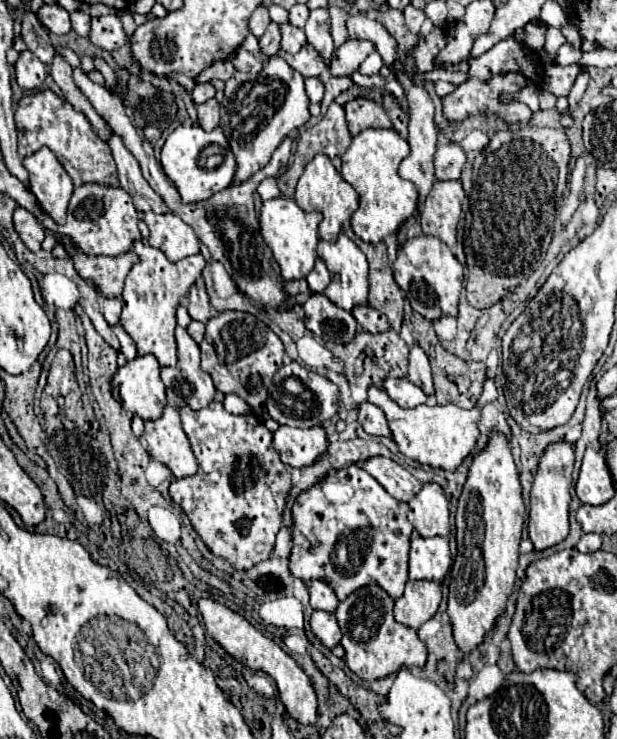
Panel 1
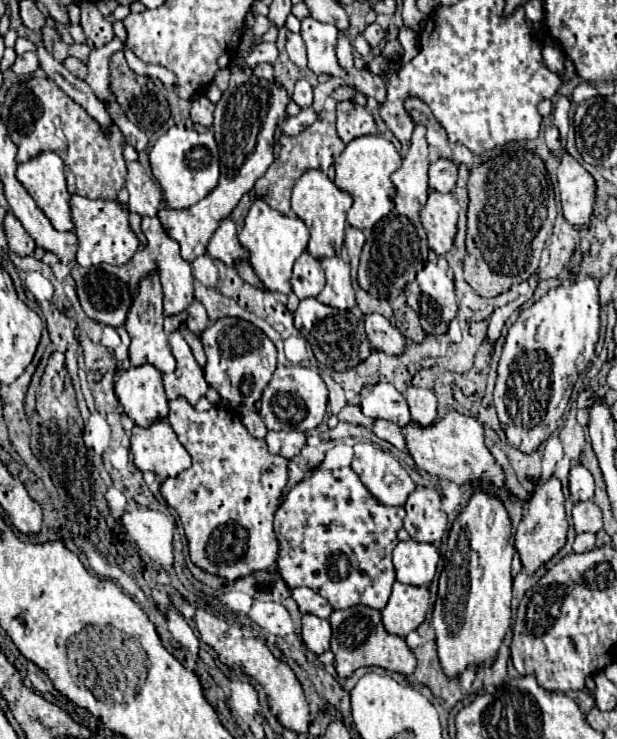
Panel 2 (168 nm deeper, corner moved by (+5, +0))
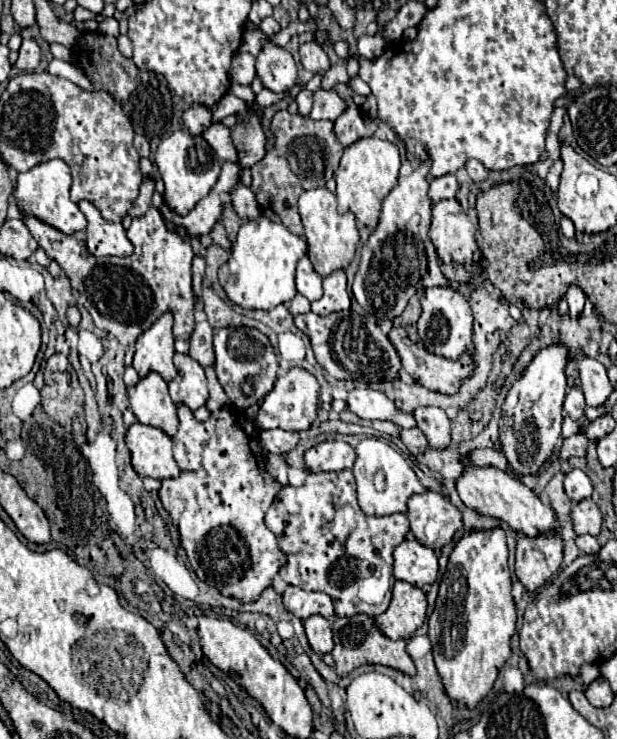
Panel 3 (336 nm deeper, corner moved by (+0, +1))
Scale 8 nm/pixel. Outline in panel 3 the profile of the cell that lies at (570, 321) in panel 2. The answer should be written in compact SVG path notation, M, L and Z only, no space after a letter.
M554 343L540 349L524 367L520 377L512 383L502 405L500 439L508 463L518 473L534 473L552 455L562 429L562 403L566 397L568 377L566 365L570 349L564 343Z

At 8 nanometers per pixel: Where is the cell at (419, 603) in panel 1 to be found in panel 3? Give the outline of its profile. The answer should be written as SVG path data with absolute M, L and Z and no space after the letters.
M396 581L390 607L376 617L376 625L390 639L408 639L426 621L426 593L406 581Z

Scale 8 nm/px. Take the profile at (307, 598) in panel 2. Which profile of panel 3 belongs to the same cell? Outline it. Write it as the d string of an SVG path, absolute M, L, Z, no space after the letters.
M288 585L282 593L282 599L284 607L302 621L312 615L322 615L326 619L334 615L334 603L326 593L310 593L300 587Z

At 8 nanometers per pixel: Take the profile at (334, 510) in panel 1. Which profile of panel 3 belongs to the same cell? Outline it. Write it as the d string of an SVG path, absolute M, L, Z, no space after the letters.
M352 469L308 473L304 485L284 487L266 513L266 527L278 537L278 545L282 553L286 553L286 565L280 569L280 577L288 585L300 587L304 591L328 593L334 601L334 611L338 617L352 617L356 613L378 617L388 609L392 585L396 581L392 569L392 553L410 531L410 521L404 513L392 513L386 517L366 517L366 513L358 509Z

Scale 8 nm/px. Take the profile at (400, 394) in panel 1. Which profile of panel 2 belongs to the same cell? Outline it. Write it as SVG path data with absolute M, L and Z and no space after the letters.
M373 384L365 386L361 392L359 408L367 418L373 420L389 420L401 426L407 426L411 422L407 402L403 394L397 392L395 386L389 384Z

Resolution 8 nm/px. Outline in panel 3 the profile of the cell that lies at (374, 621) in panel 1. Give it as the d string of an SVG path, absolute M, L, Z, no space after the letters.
M358 613L354 617L336 617L336 621L332 623L332 633L334 633L334 649L332 649L332 657L334 657L334 669L340 677L346 677L350 671L354 671L356 667L364 665L364 663L380 663L392 669L398 669L410 677L416 675L416 667L412 657L406 653L406 643L404 639L392 641L388 639L374 623L374 617Z

